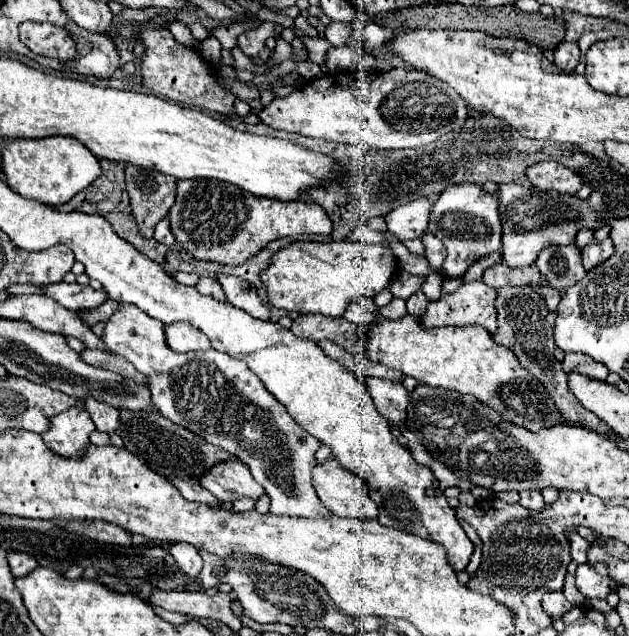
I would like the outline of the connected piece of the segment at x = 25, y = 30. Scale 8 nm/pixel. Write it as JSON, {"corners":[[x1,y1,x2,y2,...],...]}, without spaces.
{"corners":[[27,21,19,27,19,35,21,35,21,41,35,55,59,59,61,63,65,63,65,61,71,61,77,53,77,45,65,27]]}

